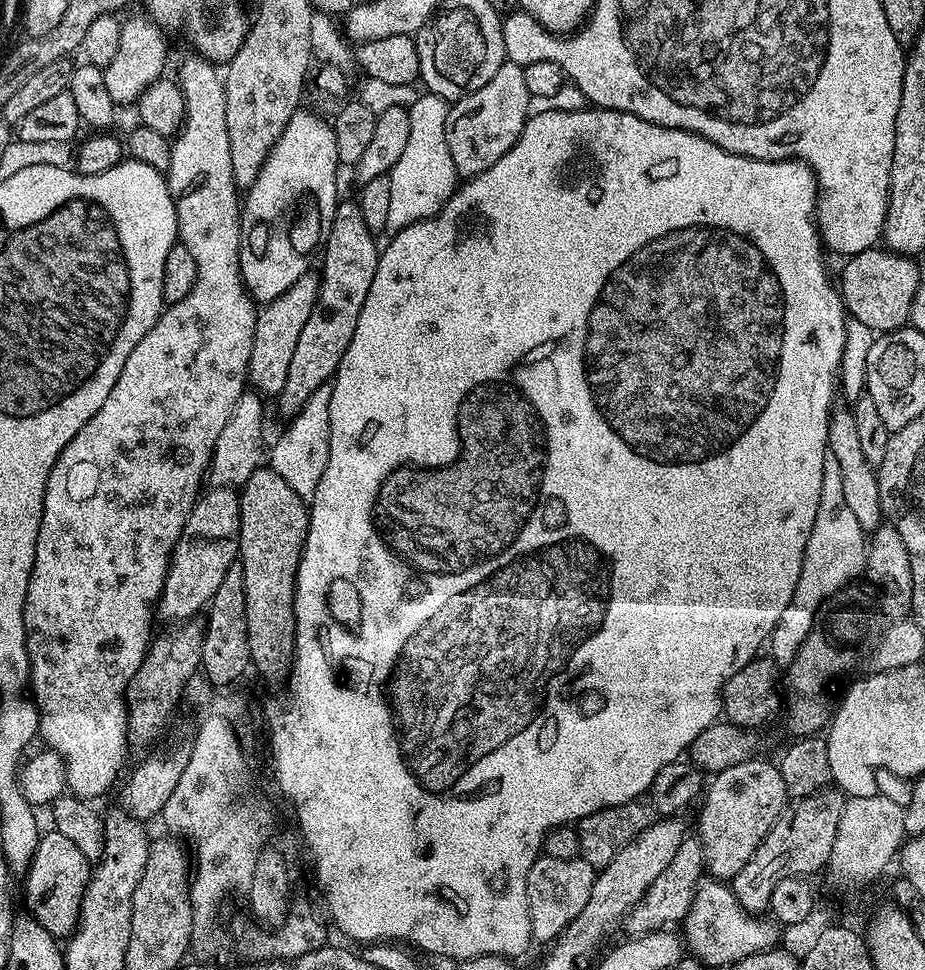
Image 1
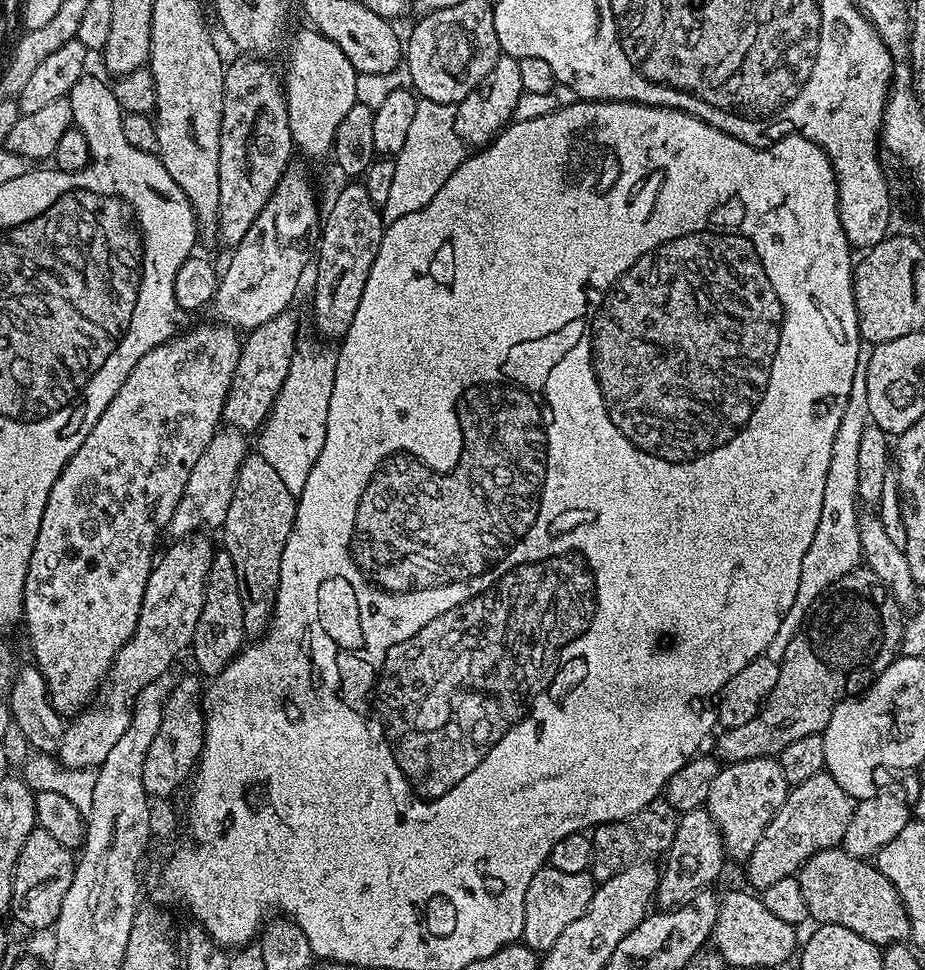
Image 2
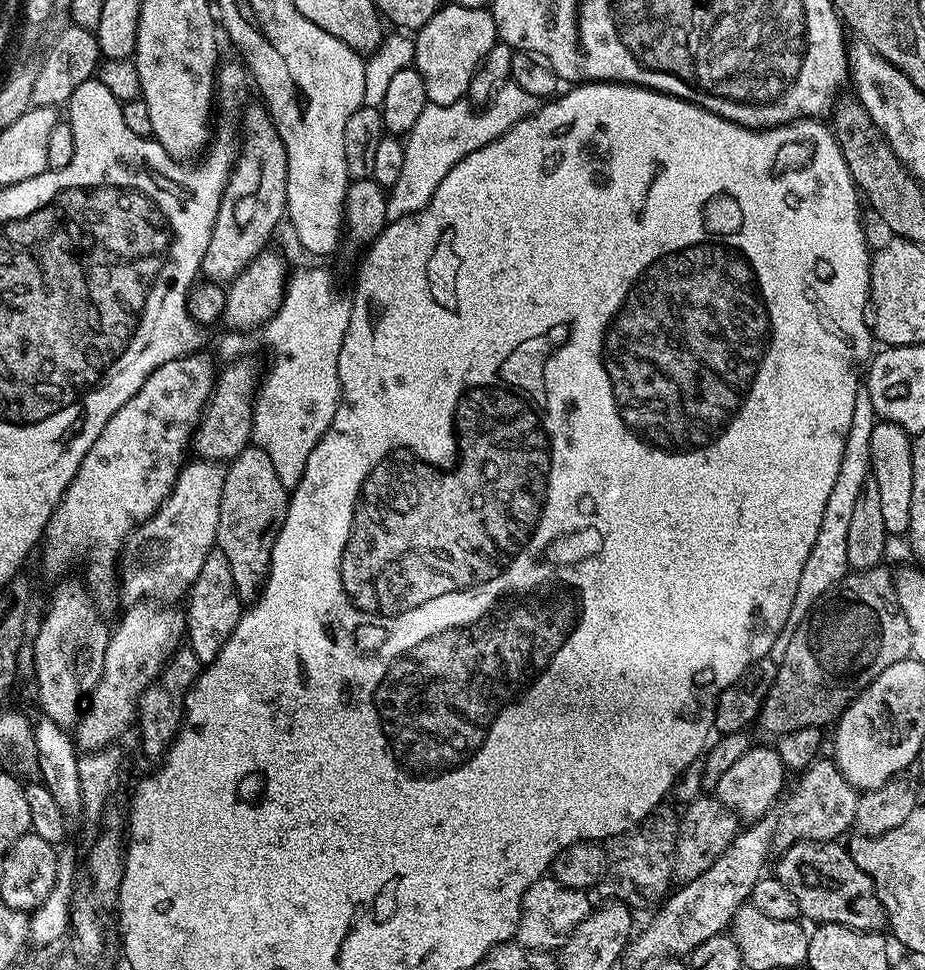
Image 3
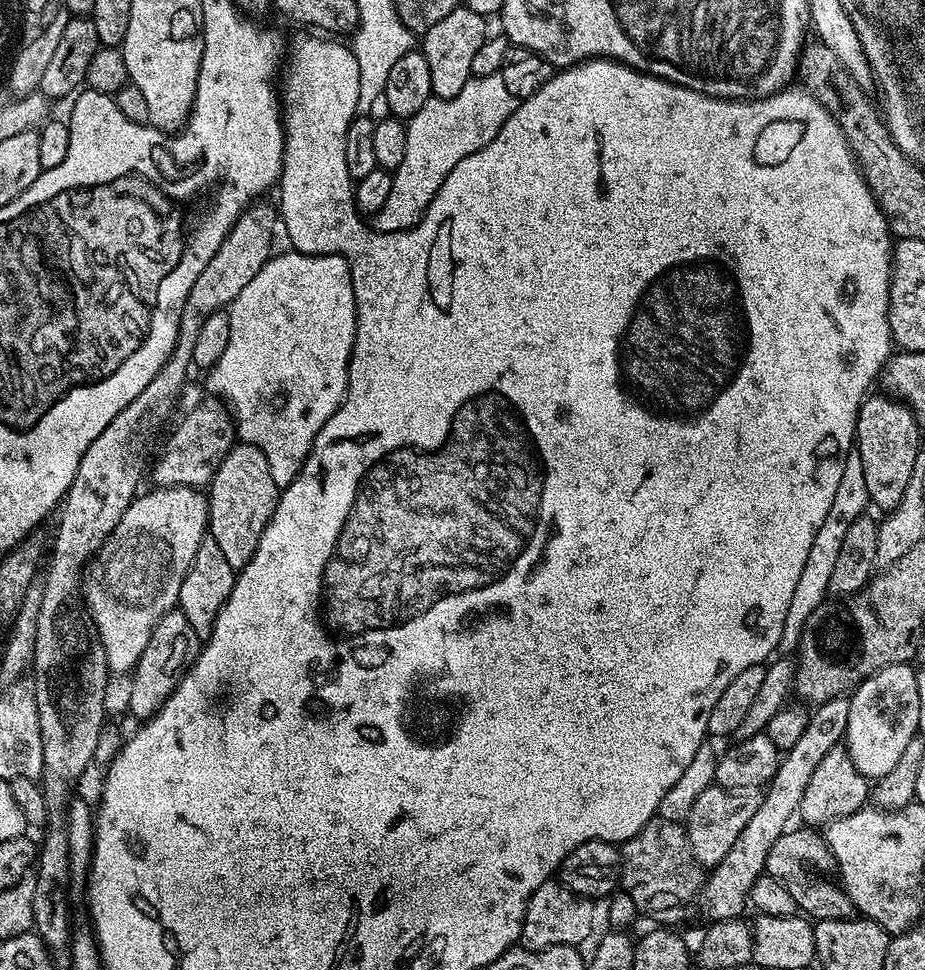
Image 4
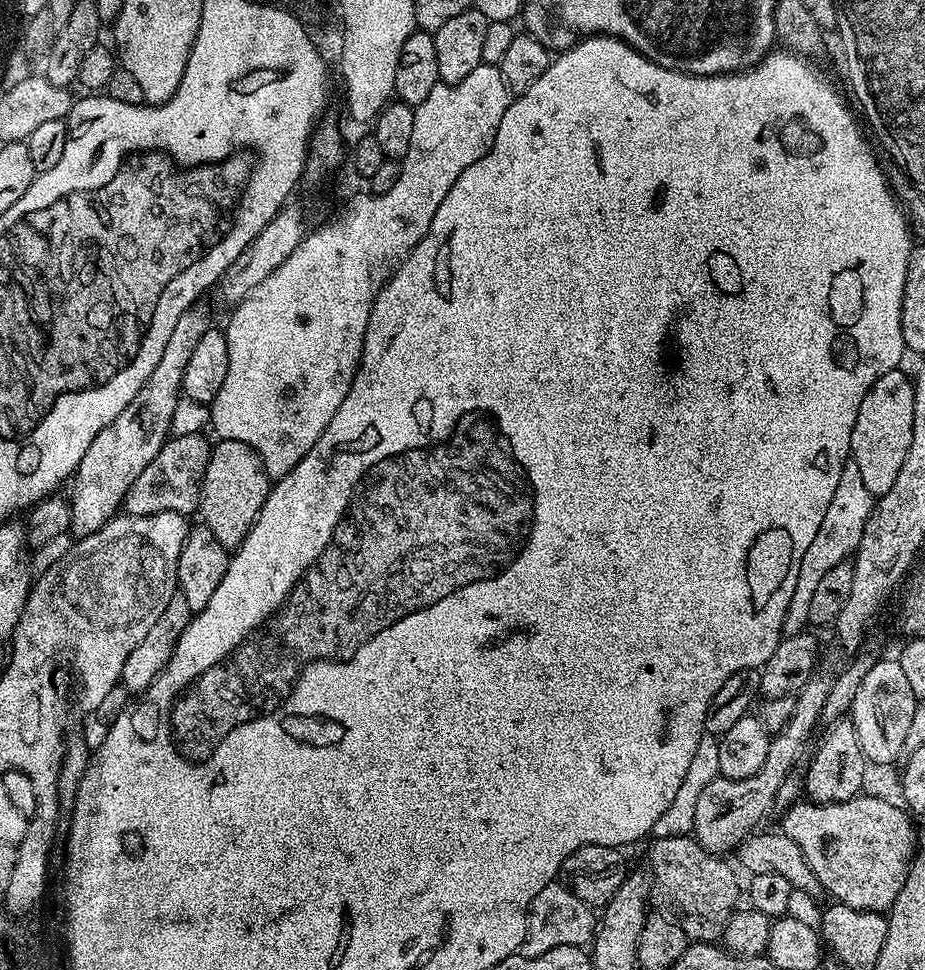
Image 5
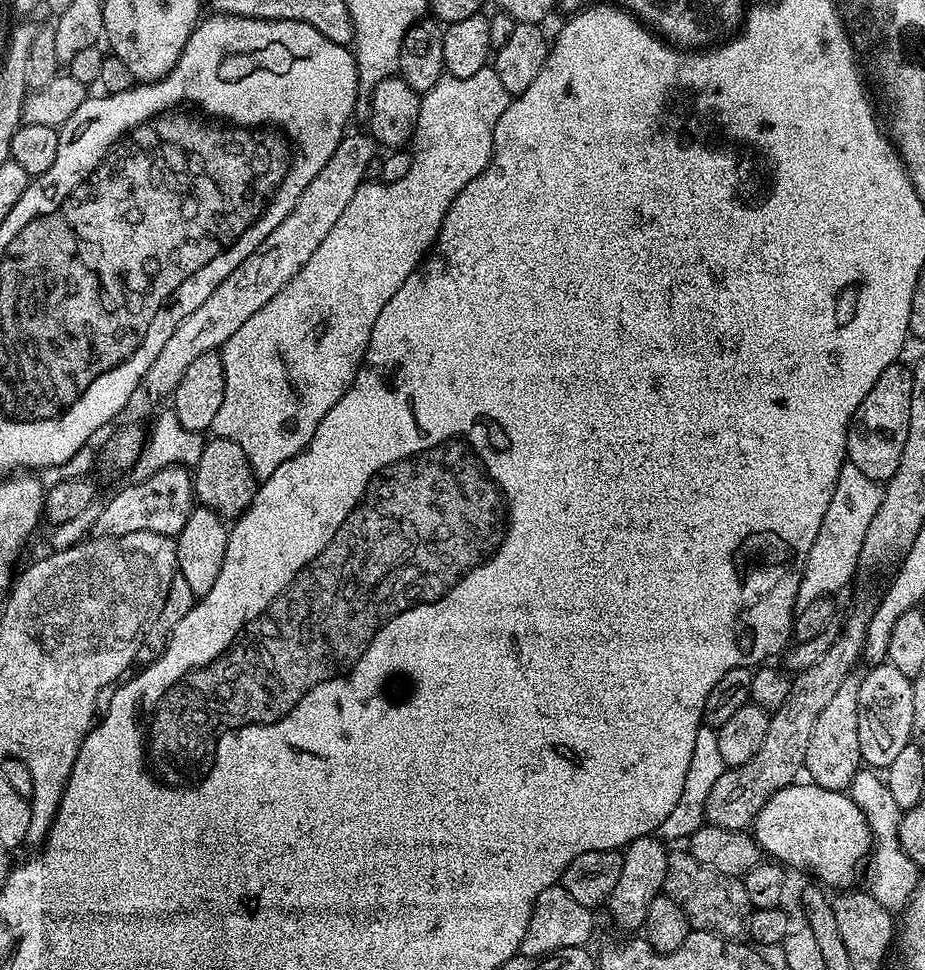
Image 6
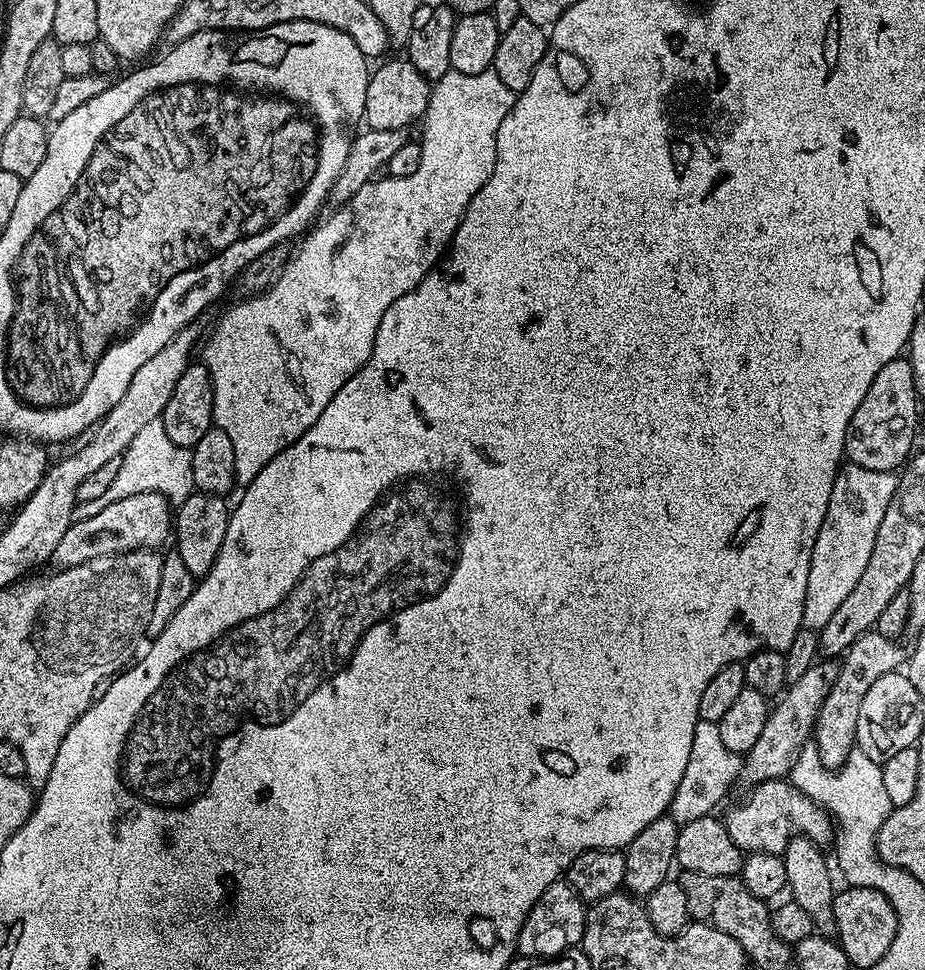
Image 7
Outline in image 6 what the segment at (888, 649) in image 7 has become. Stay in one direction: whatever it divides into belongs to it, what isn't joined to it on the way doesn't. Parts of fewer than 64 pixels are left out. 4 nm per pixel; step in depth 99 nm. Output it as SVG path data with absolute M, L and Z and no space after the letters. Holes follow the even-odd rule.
M852 671L838 686L834 699L830 701L822 714L818 714L814 722L814 730L810 734L810 743L806 745L806 758L803 771L808 772L807 779L826 790L844 792L851 789L854 778L862 770L860 759L860 743L858 742L858 694L860 693L859 671Z

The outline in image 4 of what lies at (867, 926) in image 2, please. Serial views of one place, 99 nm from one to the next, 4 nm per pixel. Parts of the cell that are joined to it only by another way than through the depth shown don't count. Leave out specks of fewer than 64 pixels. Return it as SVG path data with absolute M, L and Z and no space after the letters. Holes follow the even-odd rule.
M808 826L793 827L784 832L782 838L770 846L770 854L766 858L767 875L778 878L786 890L790 890L797 909L805 917L813 921L846 920L853 915L852 899L844 893L843 887L831 884L824 877L824 872L832 872L836 866L836 859L831 850L824 843L824 837L819 831ZM796 828L796 829L795 829ZM836 887L836 888L835 888ZM813 916L813 917L812 917Z

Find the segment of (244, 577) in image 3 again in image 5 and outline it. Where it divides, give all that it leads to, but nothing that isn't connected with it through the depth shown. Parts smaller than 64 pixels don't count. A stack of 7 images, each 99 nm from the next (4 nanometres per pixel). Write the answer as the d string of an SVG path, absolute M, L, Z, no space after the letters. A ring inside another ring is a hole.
M217 439L212 444L210 462L206 466L204 481L200 484L199 519L229 550L240 547L250 534L258 514L268 497L270 481L262 466L262 458L246 442Z

